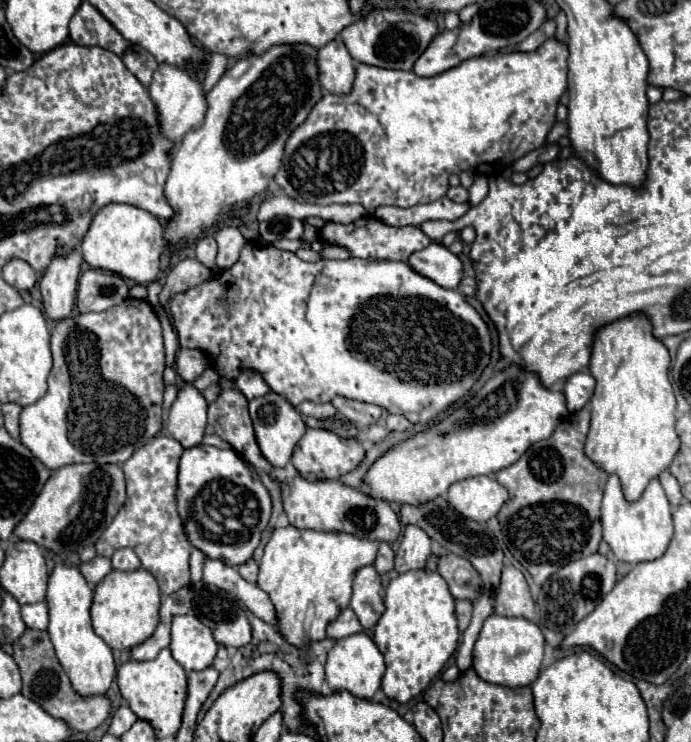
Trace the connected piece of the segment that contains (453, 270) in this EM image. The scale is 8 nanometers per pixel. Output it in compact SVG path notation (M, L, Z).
M441 244L415 252L407 262L415 272L421 272L443 288L459 288L463 280L463 262Z

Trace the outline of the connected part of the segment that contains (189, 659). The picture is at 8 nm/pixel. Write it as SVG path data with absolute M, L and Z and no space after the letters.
M193 614L175 616L171 628L171 652L173 658L187 670L205 670L213 664L219 644L213 632L205 628Z

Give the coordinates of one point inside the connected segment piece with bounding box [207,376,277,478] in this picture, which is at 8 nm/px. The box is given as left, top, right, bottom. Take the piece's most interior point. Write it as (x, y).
(229, 416)

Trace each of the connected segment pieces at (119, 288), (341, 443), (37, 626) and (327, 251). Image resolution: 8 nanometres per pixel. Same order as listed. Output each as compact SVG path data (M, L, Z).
M87 270L79 276L77 286L77 310L79 312L103 312L121 304L129 296L129 288L123 278L107 270Z
M307 428L305 436L299 440L299 444L293 450L291 462L305 480L335 480L355 470L363 458L365 458L365 448L357 440L341 438L339 434L329 432L325 428Z
M47 602L25 604L25 606L21 606L21 614L23 614L23 622L33 630L45 630L49 624Z
M325 246L321 252L319 252L321 258L335 258L335 260L345 260L347 258L347 250L345 248L339 248L339 246Z

